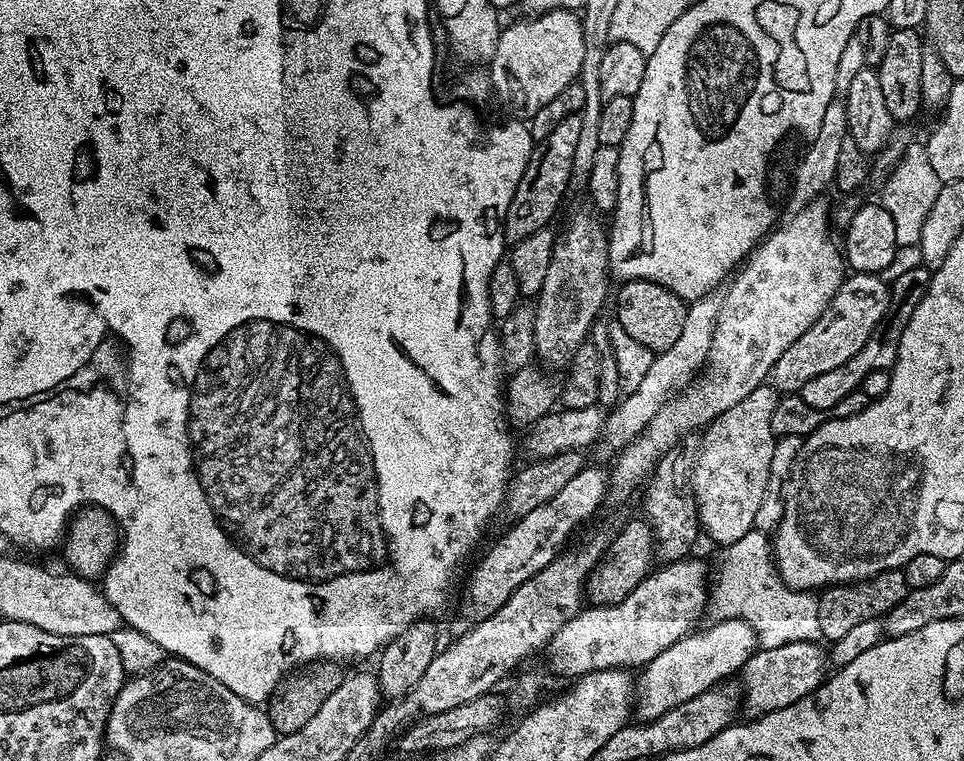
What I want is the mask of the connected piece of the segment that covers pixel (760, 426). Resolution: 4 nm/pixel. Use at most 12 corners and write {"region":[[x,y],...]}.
{"region":[[750,390],[703,429],[692,492],[719,546],[768,493],[778,393]]}

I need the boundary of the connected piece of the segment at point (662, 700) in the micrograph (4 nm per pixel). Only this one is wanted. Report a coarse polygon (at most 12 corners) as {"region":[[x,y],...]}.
{"region":[[741,620],[689,632],[639,669],[641,721],[735,677],[758,647]]}

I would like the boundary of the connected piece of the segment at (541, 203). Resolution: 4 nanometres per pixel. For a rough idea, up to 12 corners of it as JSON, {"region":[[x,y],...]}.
{"region":[[571,114],[533,147],[504,219],[509,245],[549,227],[578,134]]}

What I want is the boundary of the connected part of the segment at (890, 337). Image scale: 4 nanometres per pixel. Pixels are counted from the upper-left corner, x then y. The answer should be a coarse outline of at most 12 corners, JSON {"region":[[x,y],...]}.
{"region":[[906,269],[891,281],[892,306],[877,332],[830,374],[798,394],[823,413],[870,373],[896,365],[898,346],[932,272]]}

